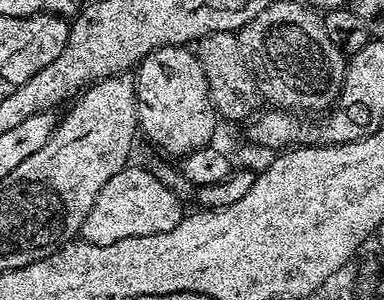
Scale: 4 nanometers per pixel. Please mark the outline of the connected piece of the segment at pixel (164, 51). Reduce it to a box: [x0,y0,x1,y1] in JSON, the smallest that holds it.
[136,45,220,155]

